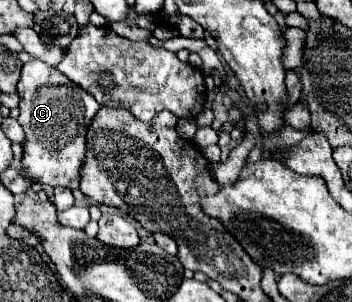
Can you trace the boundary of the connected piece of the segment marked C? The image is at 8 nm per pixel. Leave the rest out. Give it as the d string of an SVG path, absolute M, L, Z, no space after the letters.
M33 59L23 65L21 69L21 79L17 83L17 93L21 97L19 101L19 123L25 131L25 143L23 143L23 159L21 159L21 171L27 179L37 181L41 185L49 187L69 187L77 189L79 179L81 179L81 169L85 165L85 135L87 127L93 121L95 113L99 111L99 103L81 87L77 87L71 79L61 75L53 67L45 67L45 63Z

